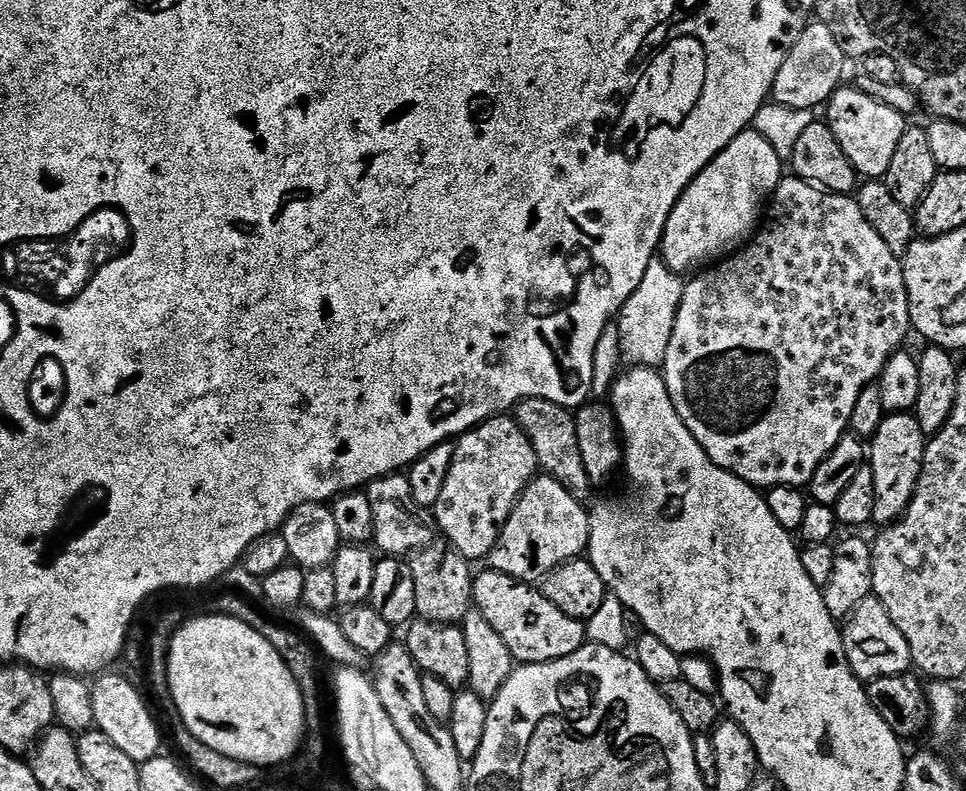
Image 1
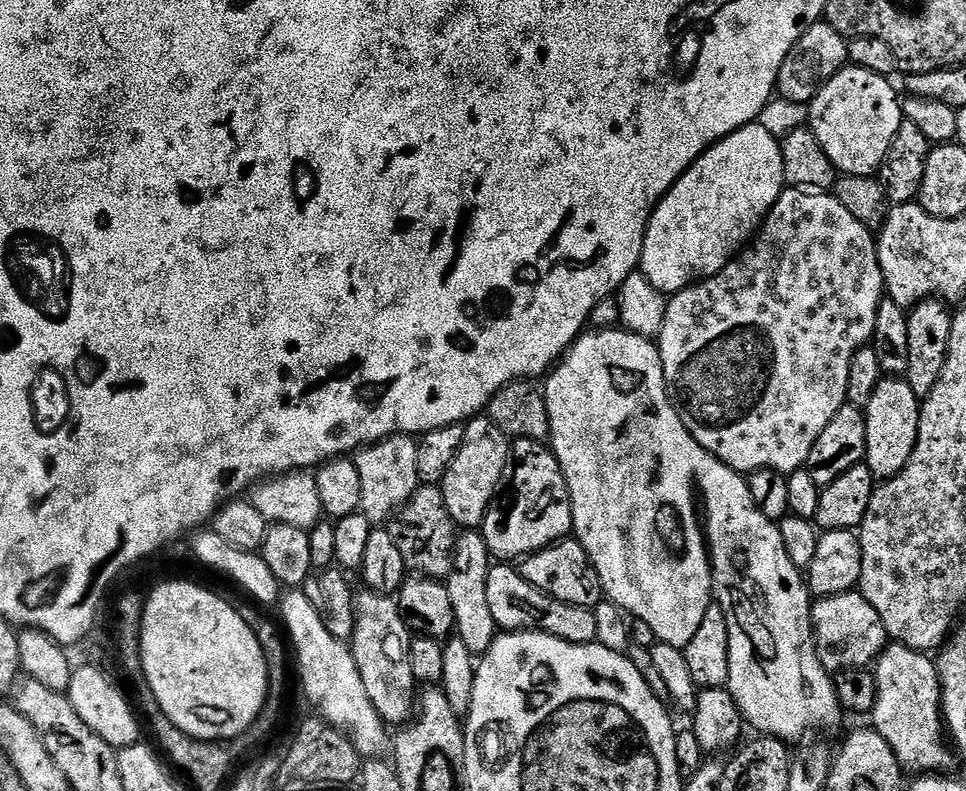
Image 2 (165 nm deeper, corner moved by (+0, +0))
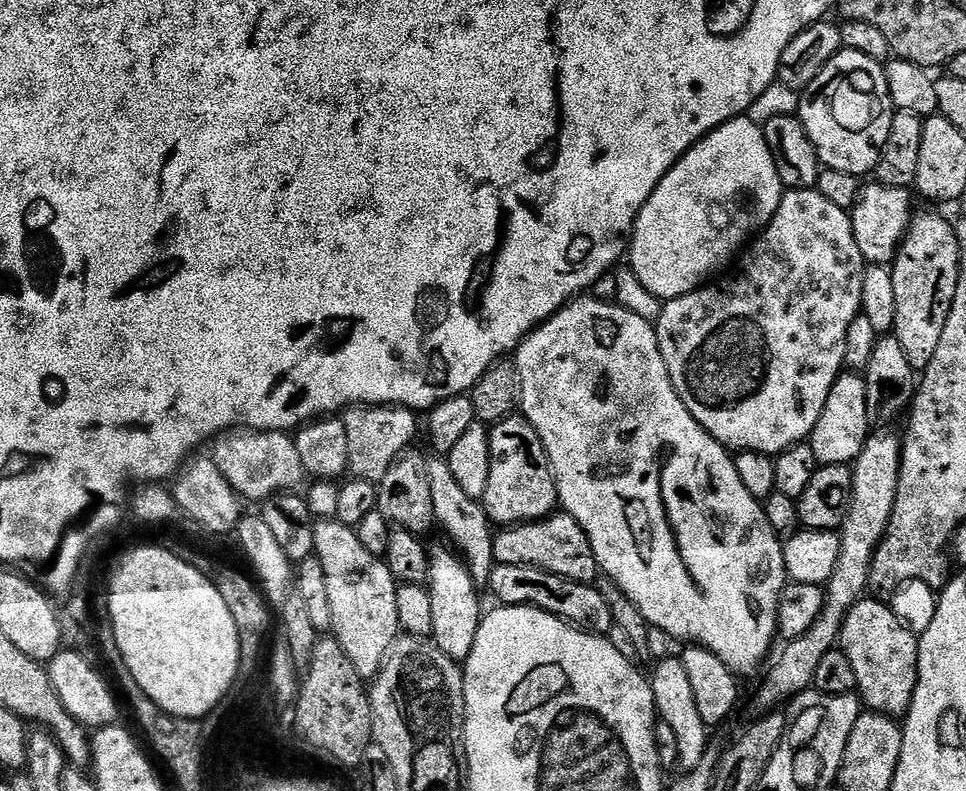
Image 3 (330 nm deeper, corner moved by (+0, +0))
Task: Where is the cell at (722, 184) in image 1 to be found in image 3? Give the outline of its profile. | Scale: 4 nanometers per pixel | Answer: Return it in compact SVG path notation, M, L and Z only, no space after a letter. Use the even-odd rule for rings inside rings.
M737 118L726 122L721 128L715 128L710 135L697 142L697 144L664 175L662 182L654 190L652 197L642 206L642 210L636 216L636 226L632 229L630 237L630 267L634 270L638 282L642 282L642 286L646 286L646 290L650 290L650 294L654 294L662 302L667 302L674 298L682 298L686 294L695 292L697 288L707 285L713 278L719 277L721 273L725 271L723 268L726 267L732 259L735 261L737 257L741 255L745 245L770 223L780 205L781 195L782 185L780 175L774 166L774 158L770 154L770 146L766 146L763 127L749 118Z

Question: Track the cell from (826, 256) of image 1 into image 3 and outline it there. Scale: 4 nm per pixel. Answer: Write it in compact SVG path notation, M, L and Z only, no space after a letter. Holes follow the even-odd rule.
M794 188L781 195L780 205L774 218L751 241L739 264L740 269L737 270L736 276L725 275L719 282L709 283L682 298L667 301L661 307L660 319L655 321L654 327L662 350L662 358L670 370L670 382L674 382L674 390L678 398L682 398L686 410L694 414L696 421L719 444L723 444L729 450L765 452L766 455L775 457L785 452L787 448L792 448L811 437L814 426L822 414L822 406L826 406L826 398L830 398L830 386L834 386L841 372L845 371L846 334L850 330L850 322L854 322L854 318L861 315L862 278L866 262L862 258L862 250L858 250L858 242L854 242L851 215L845 209L834 206L834 202L822 198L820 192L810 188Z

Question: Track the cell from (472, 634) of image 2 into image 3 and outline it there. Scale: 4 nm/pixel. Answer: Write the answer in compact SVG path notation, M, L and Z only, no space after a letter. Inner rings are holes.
M435 454L428 456L426 471L430 473L430 499L434 501L436 524L452 539L457 548L459 559L468 567L468 573L476 580L477 585L484 586L492 579L492 570L496 564L494 558L494 525L488 519L486 510L480 500L470 498L470 494L462 491L447 459Z

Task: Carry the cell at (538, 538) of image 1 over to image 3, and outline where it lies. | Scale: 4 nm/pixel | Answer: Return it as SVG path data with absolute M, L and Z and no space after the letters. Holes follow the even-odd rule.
M513 414L491 425L488 441L490 482L486 482L482 503L493 525L528 524L557 511L560 495L556 478L552 475L552 464L542 446L542 438L538 438L534 426L530 426L523 415Z

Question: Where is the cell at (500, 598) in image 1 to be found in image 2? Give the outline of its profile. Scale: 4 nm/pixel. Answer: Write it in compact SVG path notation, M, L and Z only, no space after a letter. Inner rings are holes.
M496 562L489 567L486 578L486 598L490 611L494 613L497 629L504 632L549 632L551 636L562 638L571 644L590 644L598 634L596 613L591 608L566 606L542 590L534 590L526 578L520 576L515 567L504 562Z

